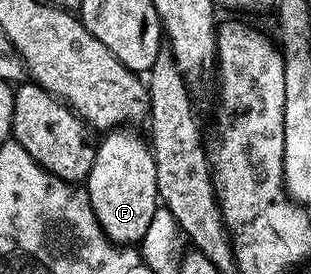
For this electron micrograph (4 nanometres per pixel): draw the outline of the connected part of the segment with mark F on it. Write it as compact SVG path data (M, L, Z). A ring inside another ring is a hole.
M115 128L97 143L96 160L92 160L92 172L84 183L100 228L119 246L141 243L153 214L160 209L154 152L147 139L134 130Z

